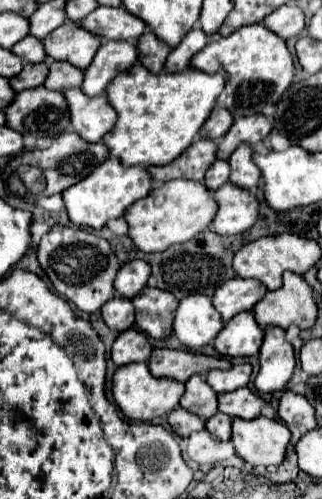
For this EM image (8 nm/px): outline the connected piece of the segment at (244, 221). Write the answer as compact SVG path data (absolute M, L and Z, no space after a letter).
M224 183L214 191L218 213L212 221L212 231L218 235L236 235L248 231L260 217L260 201L246 189Z

